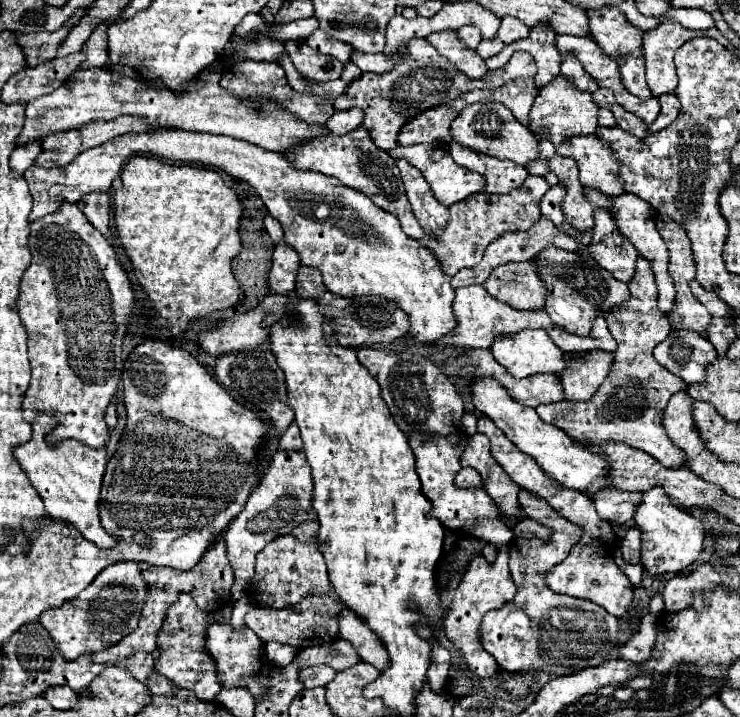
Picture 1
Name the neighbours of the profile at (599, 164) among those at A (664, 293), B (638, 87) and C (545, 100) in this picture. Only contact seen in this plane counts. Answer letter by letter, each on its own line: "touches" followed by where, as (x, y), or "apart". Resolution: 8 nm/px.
A: touches (603, 192)
B: apart
C: touches (574, 136)

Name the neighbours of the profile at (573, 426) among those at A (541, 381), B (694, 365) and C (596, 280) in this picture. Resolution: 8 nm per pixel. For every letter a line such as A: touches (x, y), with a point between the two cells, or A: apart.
A: touches (549, 403)
B: touches (663, 366)
C: touches (621, 301)

